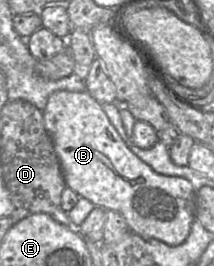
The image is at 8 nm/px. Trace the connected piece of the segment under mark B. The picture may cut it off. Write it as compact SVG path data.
M56 91L50 95L43 120L60 162L66 186L95 206L120 213L131 232L145 239L156 239L170 246L181 245L188 238L195 219L195 192L191 182L182 177L156 173L135 155L110 122L102 104L88 92Z

